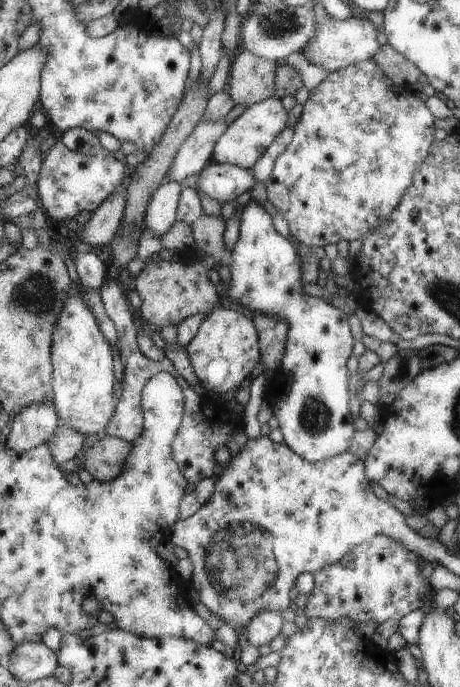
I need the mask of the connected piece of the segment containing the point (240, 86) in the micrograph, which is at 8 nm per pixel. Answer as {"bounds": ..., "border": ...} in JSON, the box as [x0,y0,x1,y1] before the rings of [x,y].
{"bounds":[226,49,278,106],"border":[[[244,49],[236,60],[231,63],[229,68],[226,87],[234,99],[235,104],[244,104],[248,106],[268,100],[276,96],[276,70],[278,65],[272,59],[265,59],[254,54],[251,50]]]}

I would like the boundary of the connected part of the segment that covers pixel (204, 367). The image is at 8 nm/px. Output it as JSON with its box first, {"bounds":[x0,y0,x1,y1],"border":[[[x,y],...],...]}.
{"bounds":[185,306,258,396],"border":[[[218,306],[206,317],[185,348],[201,386],[215,396],[237,390],[258,364],[258,335],[252,320],[240,312]]]}

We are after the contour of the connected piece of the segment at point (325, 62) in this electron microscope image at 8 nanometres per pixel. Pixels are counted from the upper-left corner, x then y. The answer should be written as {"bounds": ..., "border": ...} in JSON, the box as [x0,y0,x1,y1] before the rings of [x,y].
{"bounds":[302,2,381,71],"border":[[[312,2],[311,5],[317,20],[315,37],[311,38],[302,50],[310,63],[321,66],[327,71],[337,71],[374,58],[381,44],[377,39],[377,29],[370,20],[353,16],[338,20],[332,18],[322,4]]]}

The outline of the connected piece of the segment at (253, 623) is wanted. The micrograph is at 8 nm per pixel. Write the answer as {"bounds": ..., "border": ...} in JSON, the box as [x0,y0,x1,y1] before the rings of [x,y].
{"bounds":[247,610,285,647],"border":[[[261,610],[247,624],[247,638],[250,644],[259,647],[269,642],[281,633],[285,620],[278,611]]]}

